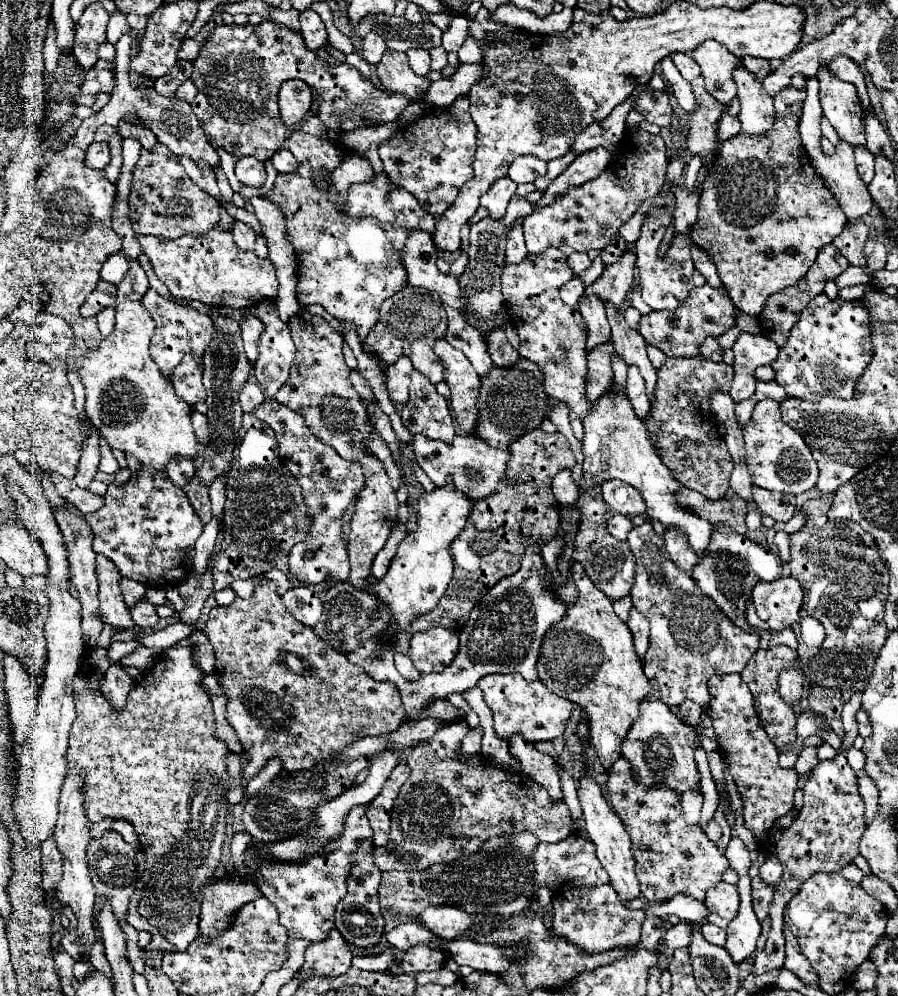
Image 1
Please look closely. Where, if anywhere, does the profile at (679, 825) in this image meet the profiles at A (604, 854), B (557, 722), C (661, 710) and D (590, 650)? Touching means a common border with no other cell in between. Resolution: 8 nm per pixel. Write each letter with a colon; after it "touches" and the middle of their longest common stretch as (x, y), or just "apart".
A: touches (630, 842)
B: apart
C: touches (644, 785)
D: touches (614, 763)

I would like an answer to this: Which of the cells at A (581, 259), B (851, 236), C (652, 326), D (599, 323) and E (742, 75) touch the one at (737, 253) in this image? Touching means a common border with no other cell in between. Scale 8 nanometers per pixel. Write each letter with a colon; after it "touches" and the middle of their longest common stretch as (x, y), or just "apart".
A: apart
B: touches (841, 232)
C: touches (731, 299)
D: apart
E: touches (773, 127)

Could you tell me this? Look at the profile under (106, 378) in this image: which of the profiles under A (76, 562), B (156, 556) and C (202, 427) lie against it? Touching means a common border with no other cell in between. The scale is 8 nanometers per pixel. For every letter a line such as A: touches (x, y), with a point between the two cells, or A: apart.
A: apart
B: touches (153, 470)
C: touches (193, 430)

